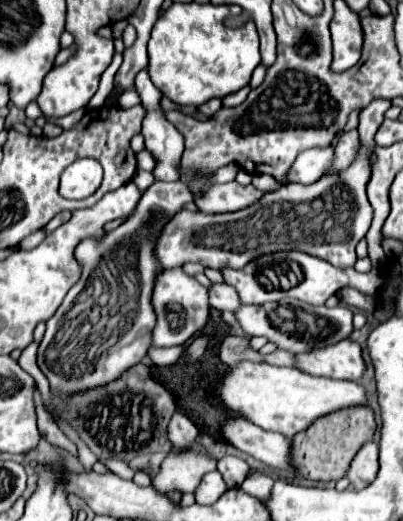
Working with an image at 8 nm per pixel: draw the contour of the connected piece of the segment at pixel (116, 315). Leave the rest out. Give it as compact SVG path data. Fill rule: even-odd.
M156 181L120 227L106 233L100 243L86 239L78 245L76 257L84 267L82 277L68 291L54 317L46 321L46 335L38 347L38 367L56 393L72 395L110 383L146 357L156 325L150 303L152 283L160 271L154 257L154 241L164 223L190 201L194 201L194 195L182 181ZM120 301L124 309L120 309Z

